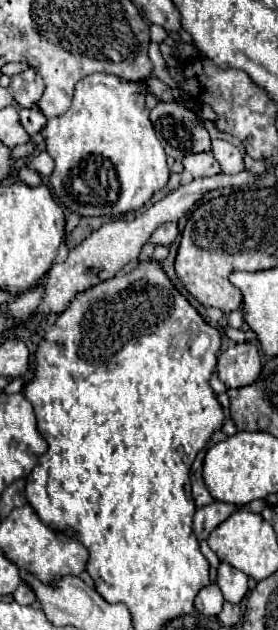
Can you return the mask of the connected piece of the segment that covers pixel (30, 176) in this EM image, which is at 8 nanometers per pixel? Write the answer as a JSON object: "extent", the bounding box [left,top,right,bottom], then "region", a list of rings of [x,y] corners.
{"extent":[17,167,41,186],"region":[[[23,167],[17,170],[18,177],[29,186],[37,186],[41,183],[41,177],[38,174],[27,167]]]}

